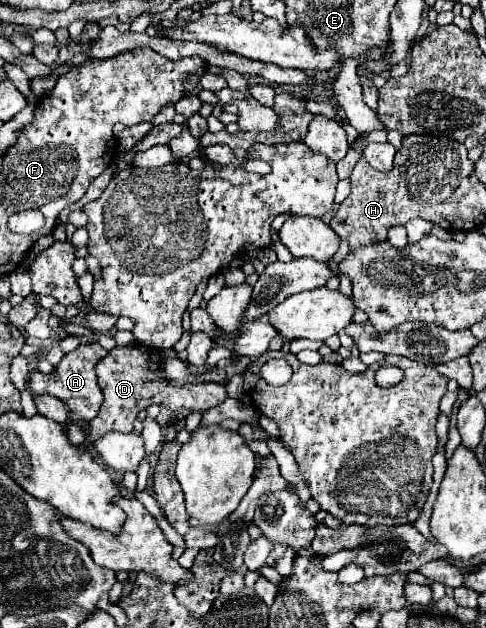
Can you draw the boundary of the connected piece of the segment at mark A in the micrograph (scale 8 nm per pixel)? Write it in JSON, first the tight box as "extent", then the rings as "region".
{"extent":[30,343,106,421],"region":[[[88,343],[88,345],[80,345],[78,349],[74,349],[72,353],[64,355],[64,359],[56,365],[56,371],[52,375],[44,375],[40,371],[32,373],[30,379],[30,389],[32,393],[40,395],[40,393],[48,393],[54,395],[58,399],[64,401],[64,405],[70,409],[74,419],[82,419],[82,421],[92,421],[102,405],[102,389],[98,385],[98,377],[96,377],[96,363],[104,357],[106,349],[102,349],[98,343]]]}

